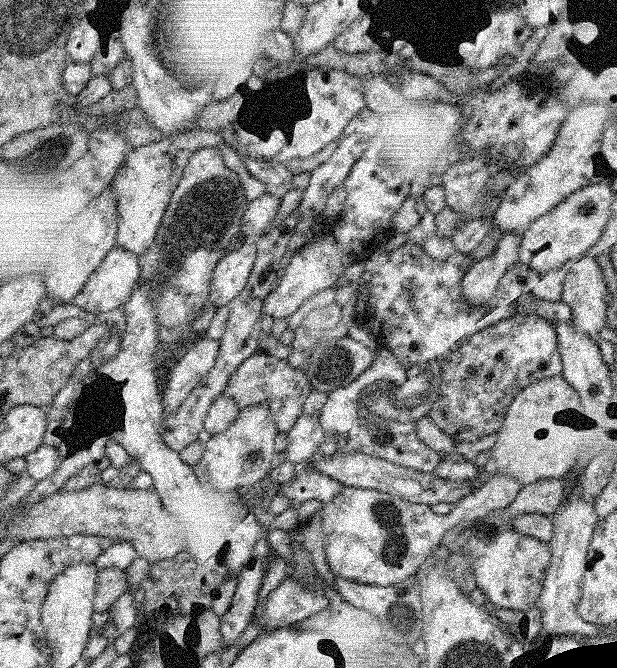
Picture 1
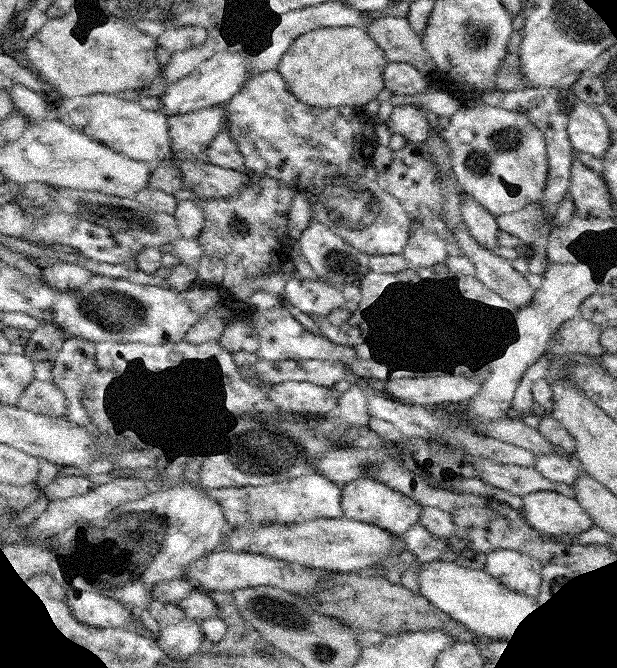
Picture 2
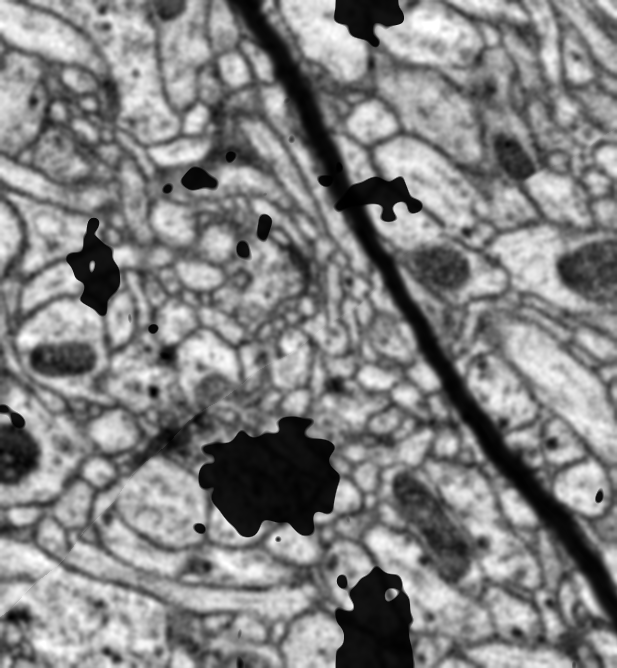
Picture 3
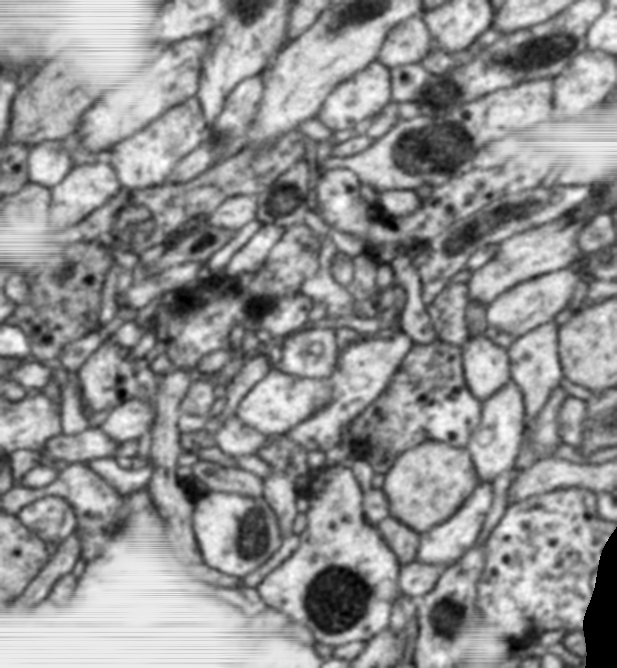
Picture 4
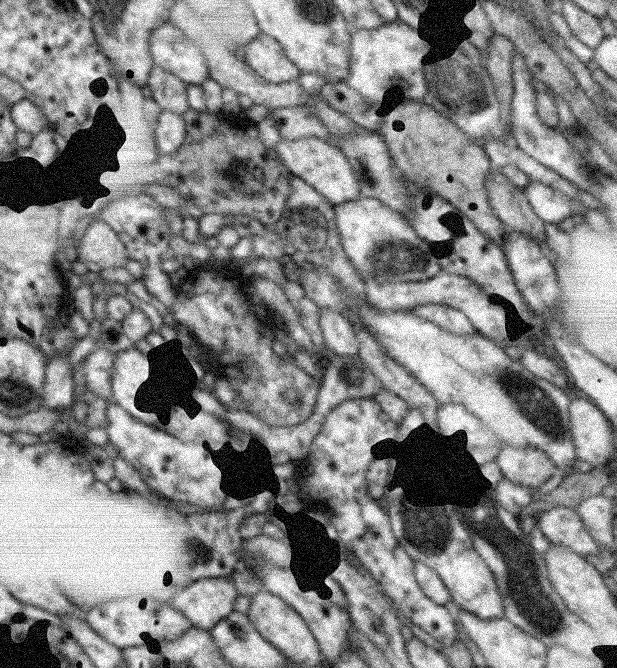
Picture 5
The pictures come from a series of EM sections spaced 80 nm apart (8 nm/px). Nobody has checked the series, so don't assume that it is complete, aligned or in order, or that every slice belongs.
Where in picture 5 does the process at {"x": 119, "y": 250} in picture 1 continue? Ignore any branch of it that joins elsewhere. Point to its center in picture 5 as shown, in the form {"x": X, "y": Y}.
{"x": 327, "y": 169}

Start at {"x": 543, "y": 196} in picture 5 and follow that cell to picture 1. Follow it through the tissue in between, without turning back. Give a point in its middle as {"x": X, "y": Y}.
{"x": 85, "y": 38}

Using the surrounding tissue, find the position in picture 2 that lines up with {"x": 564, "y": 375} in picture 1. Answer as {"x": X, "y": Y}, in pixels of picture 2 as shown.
{"x": 270, "y": 74}

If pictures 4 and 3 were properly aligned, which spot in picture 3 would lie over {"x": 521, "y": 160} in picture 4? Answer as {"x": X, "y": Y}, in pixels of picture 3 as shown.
{"x": 506, "y": 541}

